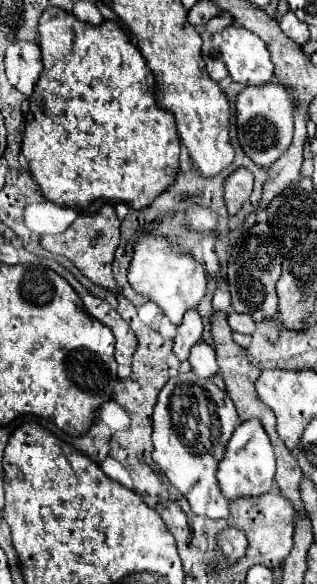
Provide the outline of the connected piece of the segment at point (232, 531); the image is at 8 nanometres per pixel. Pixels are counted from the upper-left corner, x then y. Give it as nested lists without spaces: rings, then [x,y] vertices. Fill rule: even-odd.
[[[227,527],[227,529],[219,531],[217,543],[219,543],[219,547],[229,563],[235,563],[237,559],[241,559],[245,555],[245,549],[247,549],[245,533],[235,529],[235,527]]]

